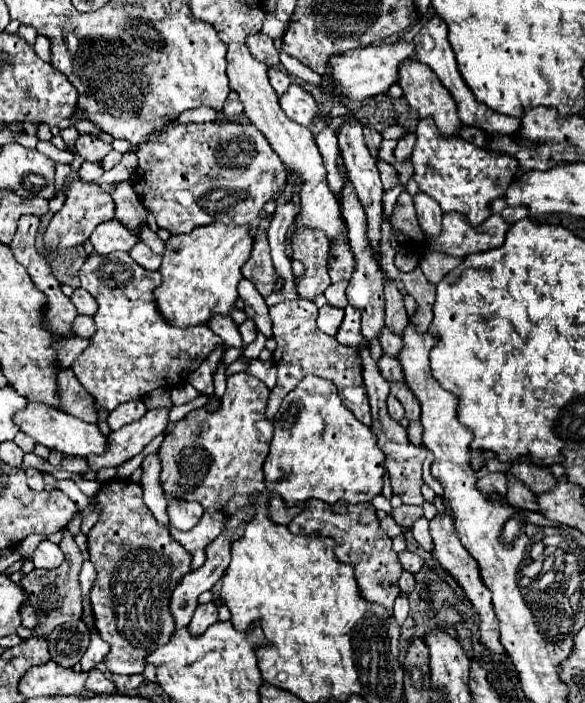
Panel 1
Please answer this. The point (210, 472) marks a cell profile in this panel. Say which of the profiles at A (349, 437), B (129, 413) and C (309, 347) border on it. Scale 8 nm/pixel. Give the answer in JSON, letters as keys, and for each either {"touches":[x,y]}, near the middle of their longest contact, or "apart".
{"A":{"touches":[265,458]},"B":"apart","C":{"touches":[265,408]}}

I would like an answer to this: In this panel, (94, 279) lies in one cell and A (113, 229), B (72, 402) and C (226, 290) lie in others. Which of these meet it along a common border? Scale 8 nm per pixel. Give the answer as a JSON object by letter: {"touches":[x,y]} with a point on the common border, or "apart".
{"A":{"touches":[111,253]},"B":{"touches":[83,386]},"C":{"touches":[163,315]}}

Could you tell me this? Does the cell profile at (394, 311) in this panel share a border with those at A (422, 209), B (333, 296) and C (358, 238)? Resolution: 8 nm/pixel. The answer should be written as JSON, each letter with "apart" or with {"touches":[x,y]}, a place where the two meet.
{"A":"apart","B":"apart","C":{"touches":[383,299]}}

